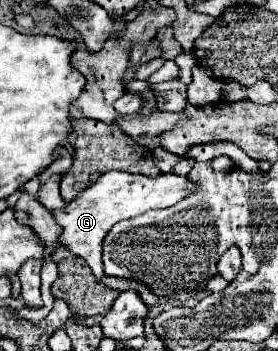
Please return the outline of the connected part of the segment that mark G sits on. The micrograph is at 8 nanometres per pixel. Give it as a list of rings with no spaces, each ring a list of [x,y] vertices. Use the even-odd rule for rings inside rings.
[[[105,172],[95,184],[85,188],[75,200],[67,202],[65,208],[51,212],[55,216],[55,222],[63,230],[57,242],[63,248],[71,250],[75,256],[81,256],[91,266],[95,280],[99,282],[103,278],[101,242],[111,230],[111,226],[117,224],[119,220],[135,218],[151,208],[173,206],[175,202],[183,200],[191,190],[195,190],[195,186],[187,182],[185,176],[177,176],[177,174],[159,174],[157,178],[151,178],[129,172]]]

